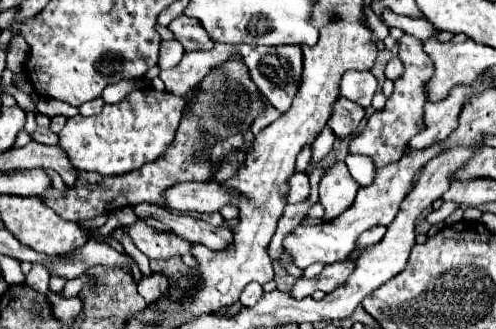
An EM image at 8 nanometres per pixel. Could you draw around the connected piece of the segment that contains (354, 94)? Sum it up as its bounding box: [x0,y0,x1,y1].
[339,71,377,107]

